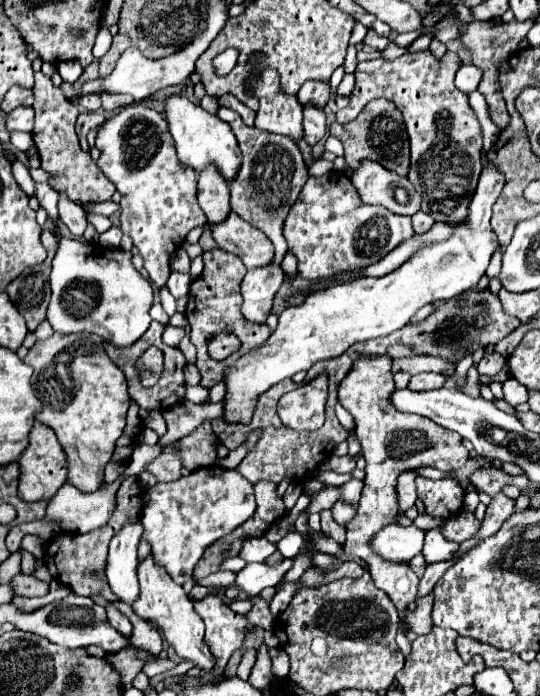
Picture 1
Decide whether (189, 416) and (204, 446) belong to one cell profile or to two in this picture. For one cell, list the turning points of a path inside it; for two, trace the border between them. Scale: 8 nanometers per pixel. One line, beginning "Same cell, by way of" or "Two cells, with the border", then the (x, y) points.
Two cells, with the border (173, 445), (182, 437), (186, 437), (192, 431), (195, 431), (195, 428), (198, 428), (204, 421), (211, 422)

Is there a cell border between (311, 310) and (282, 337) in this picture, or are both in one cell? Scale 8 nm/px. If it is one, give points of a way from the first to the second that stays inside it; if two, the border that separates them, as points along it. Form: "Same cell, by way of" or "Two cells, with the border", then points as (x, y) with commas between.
Same cell, by way of (296, 326)

